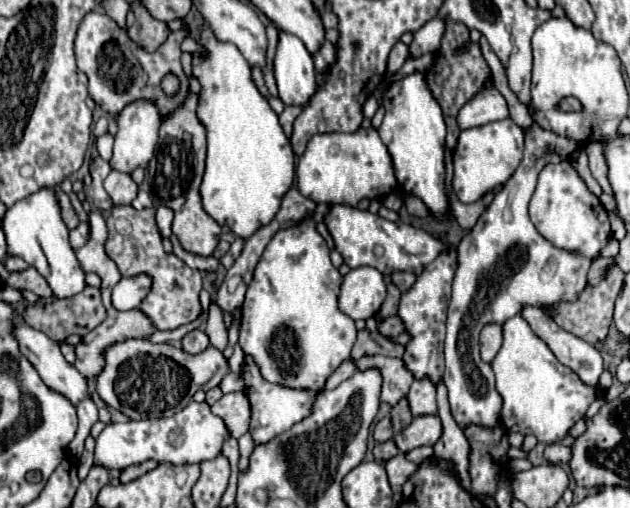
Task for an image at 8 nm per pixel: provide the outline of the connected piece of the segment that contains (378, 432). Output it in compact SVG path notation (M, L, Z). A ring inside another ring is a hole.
M390 417L380 419L380 421L376 423L372 435L374 435L376 441L388 441L388 439L392 439L392 423L390 423Z

